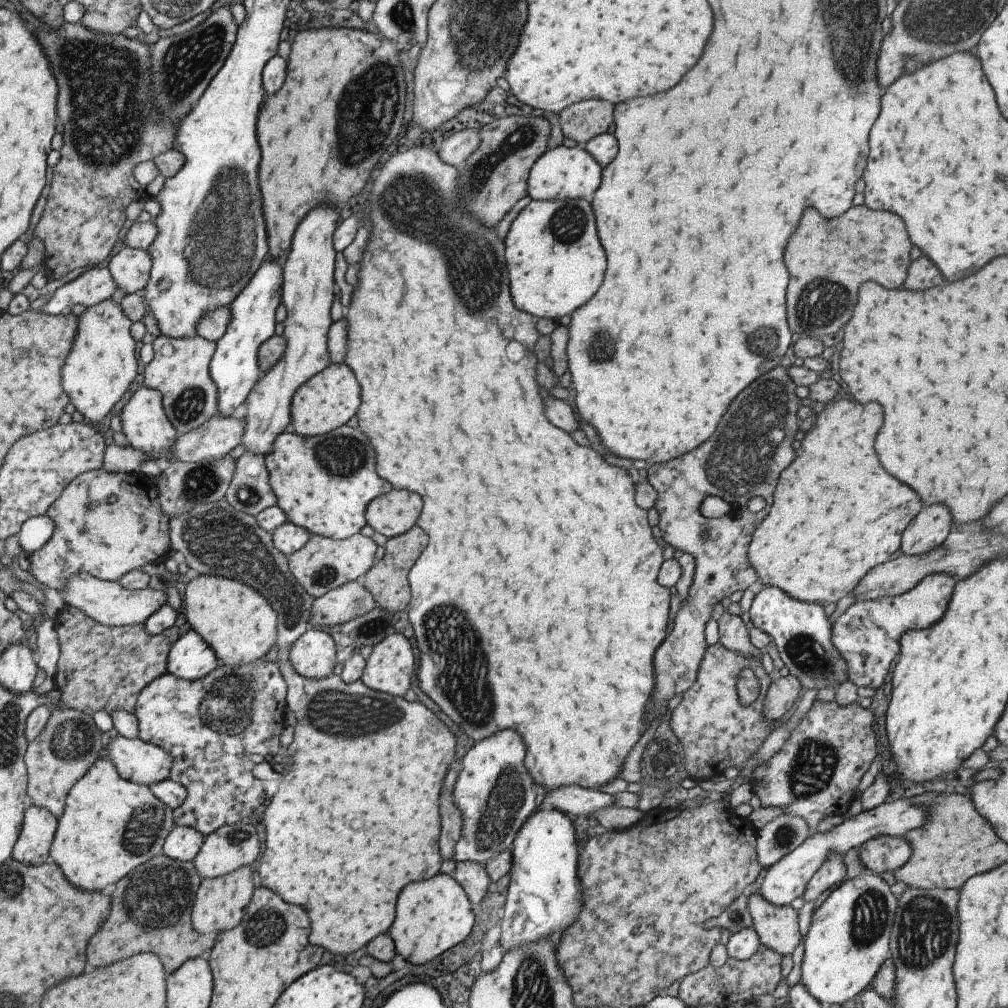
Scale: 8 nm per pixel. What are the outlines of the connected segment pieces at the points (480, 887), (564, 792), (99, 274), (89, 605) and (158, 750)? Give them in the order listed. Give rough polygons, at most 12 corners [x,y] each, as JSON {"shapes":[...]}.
{"shapes":[[[459,861],[451,876],[471,906],[479,906],[491,884],[484,867]],[[579,786],[547,792],[542,807],[570,818],[613,807],[611,795]],[[89,268],[55,289],[39,311],[90,307],[118,290],[109,269]],[[69,575],[61,598],[105,626],[143,624],[166,594]],[[117,735],[107,757],[122,779],[150,786],[168,778],[161,747]]]}

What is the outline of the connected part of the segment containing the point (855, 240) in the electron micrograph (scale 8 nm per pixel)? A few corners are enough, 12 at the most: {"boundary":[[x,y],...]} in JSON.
{"boundary":[[805,208],[783,262],[787,324],[831,336],[857,288],[899,288],[899,216]]}

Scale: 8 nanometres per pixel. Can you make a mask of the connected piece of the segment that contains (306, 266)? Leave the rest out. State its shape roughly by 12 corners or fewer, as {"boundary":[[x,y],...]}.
{"boundary":[[339,207],[295,227],[282,266],[286,349],[240,408],[245,451],[289,429],[293,393],[330,360]]}

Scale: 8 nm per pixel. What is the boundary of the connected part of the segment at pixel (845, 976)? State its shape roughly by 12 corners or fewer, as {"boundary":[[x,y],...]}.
{"boundary":[[841,879],[810,916],[800,981],[857,998],[890,956],[896,898]]}

